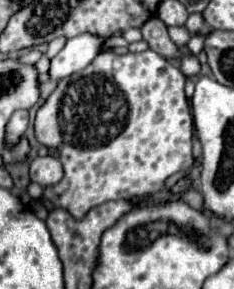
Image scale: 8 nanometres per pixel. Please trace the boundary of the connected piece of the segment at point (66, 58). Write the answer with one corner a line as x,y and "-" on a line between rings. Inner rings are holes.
89,33
69,39
67,45
51,59
49,77
53,81
61,81
61,79
85,69
95,59
95,55
99,55
101,45
103,45
103,39
89,35

